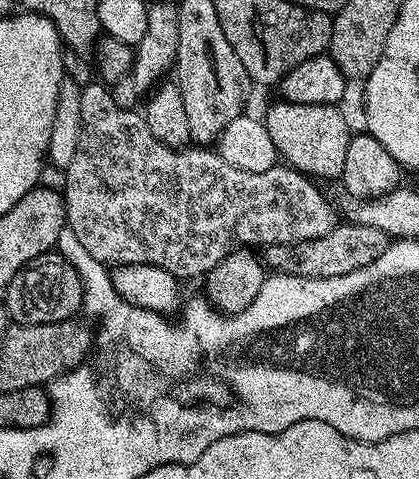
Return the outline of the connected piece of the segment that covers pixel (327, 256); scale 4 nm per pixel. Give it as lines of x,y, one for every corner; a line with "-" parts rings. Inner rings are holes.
352,222
338,223
326,235
302,243
274,244
262,253
265,266
273,272
293,274
300,278
340,278
372,263
391,244
388,233
378,227
367,227

